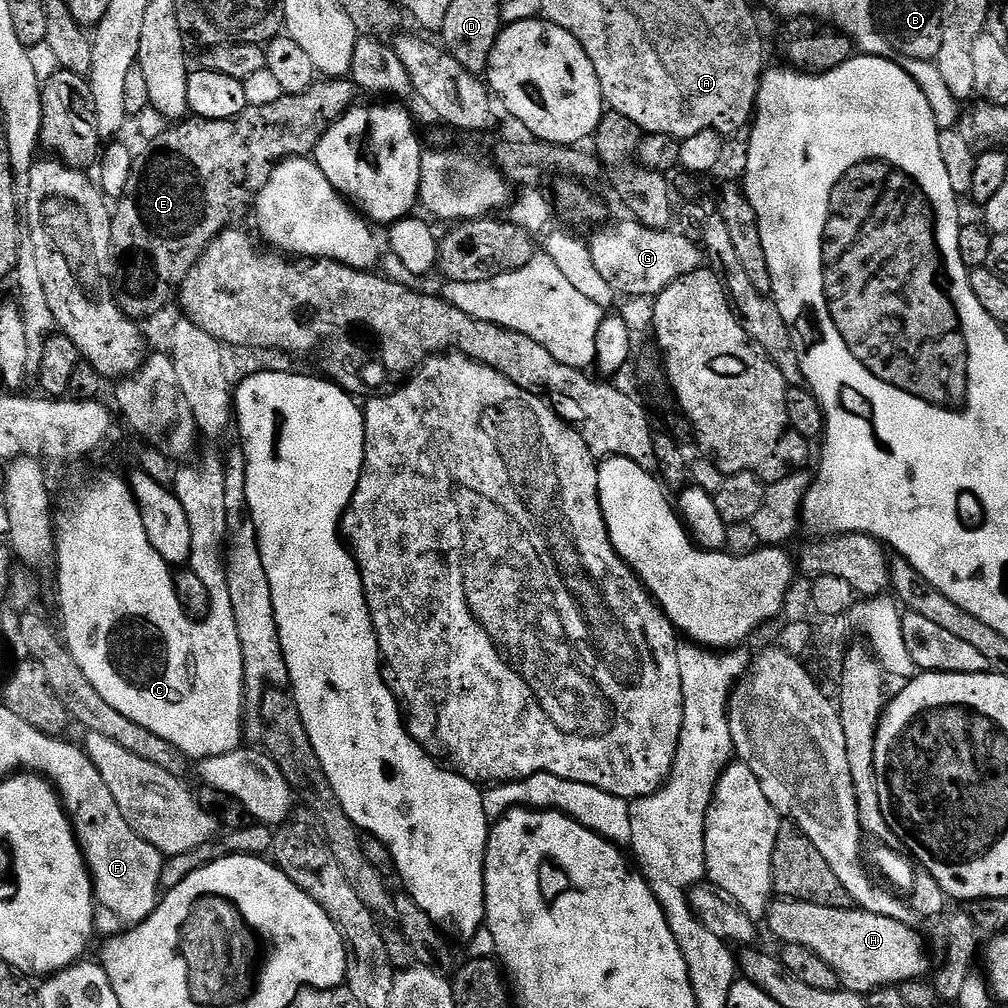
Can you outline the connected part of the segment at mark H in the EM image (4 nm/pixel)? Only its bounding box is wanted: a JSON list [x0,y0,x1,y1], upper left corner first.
[767,898,929,994]

